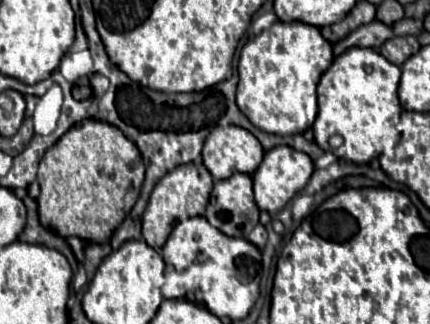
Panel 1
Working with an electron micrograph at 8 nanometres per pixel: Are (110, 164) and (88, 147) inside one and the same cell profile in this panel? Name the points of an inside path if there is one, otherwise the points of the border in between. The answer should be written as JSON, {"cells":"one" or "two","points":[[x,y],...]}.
{"cells":"one","points":[[101,157]]}

